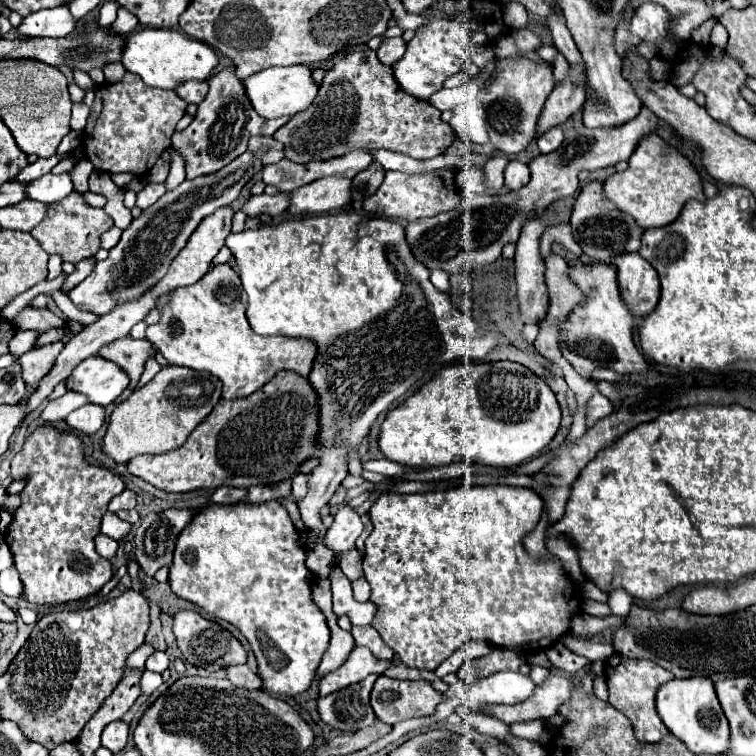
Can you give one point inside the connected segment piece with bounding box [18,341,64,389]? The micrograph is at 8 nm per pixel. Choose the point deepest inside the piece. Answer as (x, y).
(36, 363)

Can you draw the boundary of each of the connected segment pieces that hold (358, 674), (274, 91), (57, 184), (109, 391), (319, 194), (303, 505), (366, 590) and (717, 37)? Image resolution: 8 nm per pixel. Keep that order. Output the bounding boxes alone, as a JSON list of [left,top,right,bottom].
[[318,647,392,695],[242,65,318,119],[24,173,74,205],[66,355,128,407],[288,175,352,215],[298,445,348,537],[352,577,371,602],[710,23,728,47]]

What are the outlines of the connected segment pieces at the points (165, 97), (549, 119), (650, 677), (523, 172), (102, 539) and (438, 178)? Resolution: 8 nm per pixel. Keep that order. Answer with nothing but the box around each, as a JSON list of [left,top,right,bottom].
[[80,73,188,177],[536,67,584,135],[604,653,672,743],[504,161,530,191],[94,535,118,559],[364,169,460,221]]

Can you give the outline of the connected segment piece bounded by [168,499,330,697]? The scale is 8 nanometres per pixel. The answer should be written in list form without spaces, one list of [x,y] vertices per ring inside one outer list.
[[[278,499],[260,505],[208,503],[196,511],[192,523],[188,523],[184,533],[178,535],[174,561],[168,575],[172,593],[186,601],[192,601],[206,613],[216,615],[242,631],[258,659],[264,689],[288,697],[304,693],[310,687],[330,641],[326,619],[310,599],[310,585],[314,577],[304,565],[306,551],[298,547],[296,541],[298,531]]]

